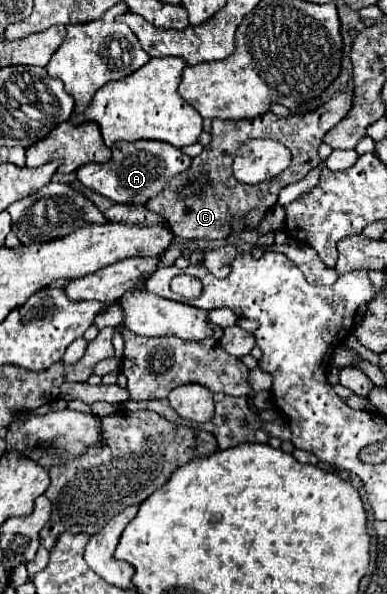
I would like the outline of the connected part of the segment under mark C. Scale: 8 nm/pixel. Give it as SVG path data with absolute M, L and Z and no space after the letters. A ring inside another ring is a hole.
M342 91L334 93L324 105L318 109L304 113L304 115L288 115L288 117L278 117L272 111L254 117L254 119L242 119L242 121L222 121L214 119L212 121L212 131L210 131L210 145L204 147L204 151L192 159L192 165L188 171L182 171L176 175L174 181L168 183L158 195L146 201L146 209L162 215L168 225L172 227L174 235L186 237L186 239L226 239L228 235L236 235L242 231L252 231L260 219L266 215L270 207L276 205L278 191L290 183L296 183L306 177L306 173L320 163L318 147L322 143L322 137L330 127L340 123L348 109L352 107L354 95L352 91ZM252 139L272 139L280 141L284 147L290 149L292 161L286 171L282 171L278 177L272 177L270 181L256 183L256 185L246 185L234 179L232 175L232 163L238 153L238 149ZM200 173L206 173L210 177L210 183L206 185L204 193L198 197L190 199L178 199L178 185L184 185L184 181L196 179Z

